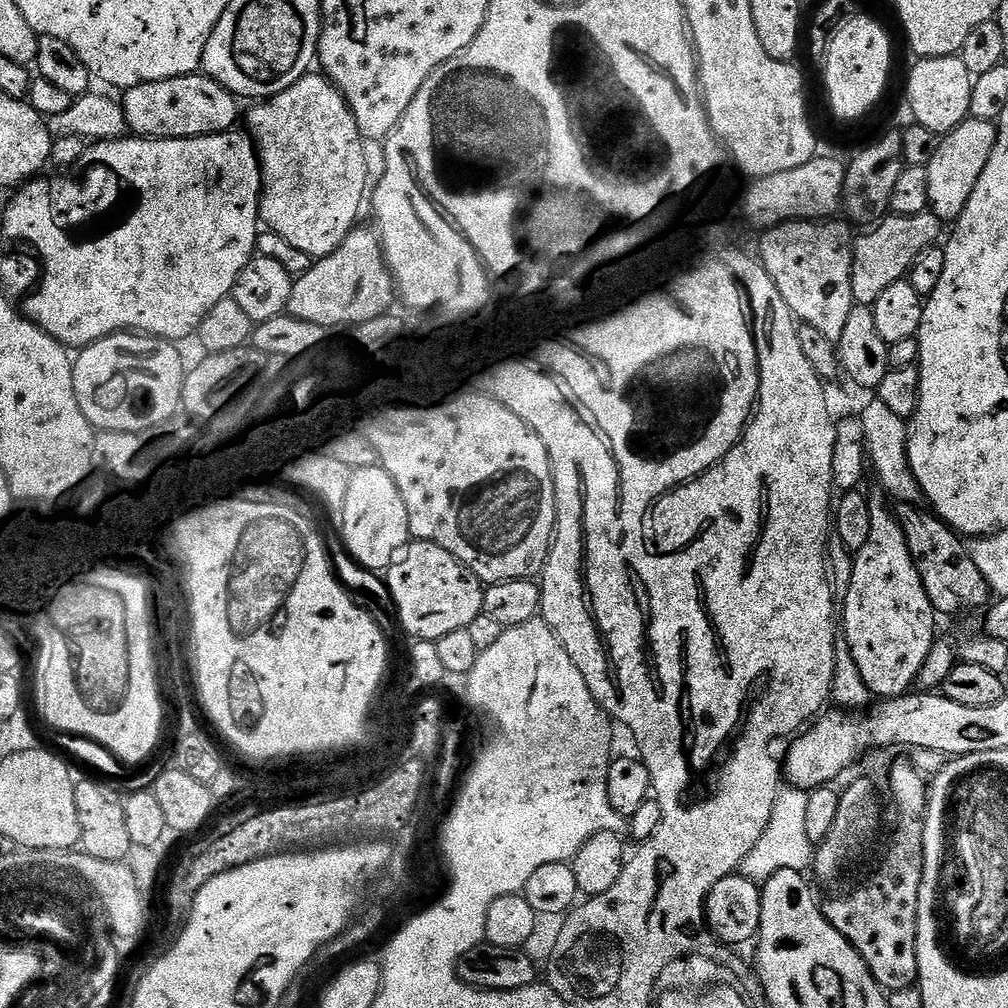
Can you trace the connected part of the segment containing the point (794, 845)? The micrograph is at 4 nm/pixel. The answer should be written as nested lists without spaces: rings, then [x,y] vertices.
[[[781,787],[778,799],[774,802],[774,814],[770,814],[770,826],[766,826],[762,838],[743,860],[740,867],[741,875],[763,884],[782,869],[804,872],[811,867],[814,860],[814,845],[806,834],[808,807],[808,792],[805,789]]]

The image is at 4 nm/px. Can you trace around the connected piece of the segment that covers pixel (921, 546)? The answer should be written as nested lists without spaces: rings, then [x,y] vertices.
[[[901,503],[899,507],[895,509],[895,516],[900,521],[906,545],[913,556],[914,566],[921,575],[922,585],[926,588],[933,610],[937,614],[945,612],[952,616],[963,608],[983,609],[989,603],[990,589],[986,578],[982,578],[982,573],[978,571],[978,566],[974,566],[974,562],[968,557],[967,543],[927,507],[924,509],[916,504],[905,503]]]

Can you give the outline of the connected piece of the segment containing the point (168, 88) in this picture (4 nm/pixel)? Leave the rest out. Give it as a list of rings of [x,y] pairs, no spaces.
[[[193,74],[179,76],[162,82],[146,82],[142,86],[134,86],[123,93],[124,117],[128,123],[128,132],[136,138],[154,140],[189,140],[195,136],[213,136],[219,132],[231,132],[237,127],[236,115],[240,108],[237,97],[226,90],[209,76]]]

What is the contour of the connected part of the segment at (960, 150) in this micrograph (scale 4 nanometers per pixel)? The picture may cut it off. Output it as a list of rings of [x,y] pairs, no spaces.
[[[969,118],[941,139],[934,158],[930,158],[926,167],[930,174],[928,206],[942,222],[955,222],[960,219],[962,210],[966,210],[966,202],[970,202],[970,194],[974,194],[974,186],[994,150],[997,131],[993,121]]]

